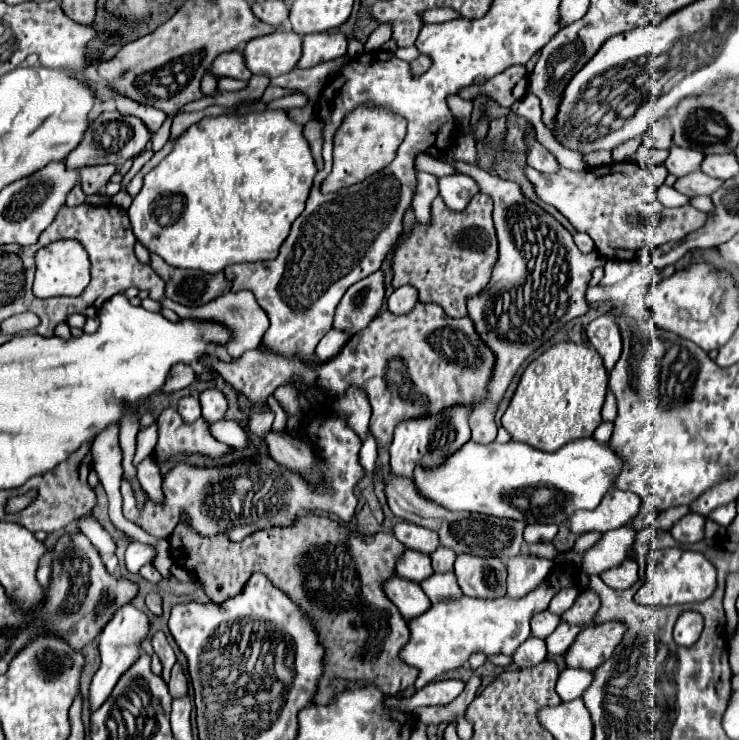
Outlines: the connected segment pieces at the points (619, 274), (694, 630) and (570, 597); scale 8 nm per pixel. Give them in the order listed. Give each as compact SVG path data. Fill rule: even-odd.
M608 260L606 266L604 266L604 278L602 278L602 284L614 284L614 282L622 280L628 272L630 272L630 264L628 264L628 262Z
M684 612L674 626L674 640L680 646L692 646L702 632L702 616L698 612Z
M562 588L562 590L552 598L548 610L550 610L552 614L556 614L556 616L562 616L562 614L574 604L574 600L576 600L578 594L580 594L580 588Z

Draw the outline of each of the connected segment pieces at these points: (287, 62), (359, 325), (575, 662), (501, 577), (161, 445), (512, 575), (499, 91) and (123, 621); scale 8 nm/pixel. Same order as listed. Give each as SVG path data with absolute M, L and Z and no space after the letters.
M274 32L250 40L244 46L246 66L254 74L262 76L282 76L296 68L302 56L302 36L296 32Z
M380 270L362 278L354 286L350 286L340 300L332 328L342 330L348 336L364 330L382 308L384 294L384 276Z
M602 622L584 628L566 652L566 666L596 670L604 660L608 660L608 656L612 656L624 636L624 630L624 622Z
M458 554L454 572L466 596L502 598L506 596L506 566L498 558L478 558Z
M166 408L156 418L158 424L158 442L152 458L168 462L178 454L204 454L210 458L222 458L232 452L230 446L218 442L210 434L210 424L200 418L194 424L186 424L180 414L172 408Z
M520 554L508 560L508 596L520 598L532 592L548 574L552 572L554 562L532 556L532 554Z
M512 66L492 76L492 80L486 80L484 84L472 84L470 88L460 88L458 96L464 100L474 100L476 96L486 94L500 106L508 108L512 102L520 100L526 94L526 88L528 88L526 66Z
M124 604L124 608L120 608L120 612L116 612L116 616L112 616L112 622L108 622L104 626L104 632L100 632L100 636L98 636L102 664L96 670L96 674L90 682L90 690L88 690L90 712L94 712L96 708L100 708L104 704L104 700L110 696L114 684L118 682L118 678L136 662L136 658L140 654L138 646L146 634L148 634L148 616L140 610L136 610L132 604Z

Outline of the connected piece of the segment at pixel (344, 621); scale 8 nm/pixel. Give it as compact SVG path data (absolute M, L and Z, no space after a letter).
M306 514L306 516L298 516L290 526L264 528L260 532L254 532L252 536L246 536L240 542L232 542L224 532L216 536L200 536L188 524L188 518L182 516L180 526L176 526L170 536L172 554L180 562L178 536L182 538L182 552L186 552L186 558L188 558L186 566L190 566L190 570L198 576L198 580L202 582L212 602L222 602L230 596L236 596L244 588L244 582L250 578L250 572L262 572L278 588L284 588L284 592L292 600L296 600L300 608L304 608L304 612L312 616L312 622L316 624L320 640L326 646L326 658L324 658L326 670L324 670L324 676L320 678L314 704L330 704L332 700L336 700L336 690L332 686L334 678L344 680L348 688L362 688L362 686L374 684L376 688L382 688L384 694L398 694L416 682L419 670L406 666L404 660L400 660L400 648L404 648L404 644L408 644L410 640L408 622L400 616L398 608L384 594L384 582L396 576L396 570L394 570L396 562L406 550L394 538L394 534L378 532L374 536L362 536L346 526L340 526L328 516Z

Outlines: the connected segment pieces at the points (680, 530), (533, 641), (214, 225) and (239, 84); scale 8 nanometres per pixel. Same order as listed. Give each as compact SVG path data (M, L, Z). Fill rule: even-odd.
M690 512L690 514L686 514L684 518L680 518L672 526L670 534L680 544L694 544L694 542L700 542L704 538L704 524L706 524L704 516Z
M530 636L524 644L520 644L520 648L516 650L516 654L512 658L514 658L514 664L518 668L528 668L528 666L540 664L546 658L546 654L548 652L546 652L544 640Z
M264 110L264 112L252 112L246 116L218 116L218 118L204 118L200 124L190 126L176 142L174 150L144 176L144 186L134 198L130 206L130 224L134 230L136 240L148 248L150 254L160 256L166 264L172 264L174 268L194 268L202 272L222 272L230 264L238 262L258 262L258 260L272 260L278 256L280 244L286 240L292 222L300 216L304 210L304 202L308 198L312 180L316 174L316 166L308 148L308 142L302 136L302 126L292 122L284 110Z
M221 77L218 80L218 89L221 91L238 91L247 86L246 81L237 80L229 77Z

